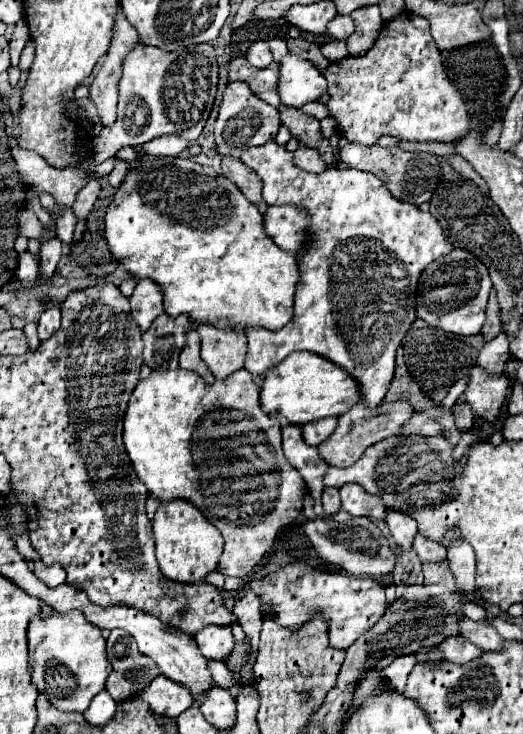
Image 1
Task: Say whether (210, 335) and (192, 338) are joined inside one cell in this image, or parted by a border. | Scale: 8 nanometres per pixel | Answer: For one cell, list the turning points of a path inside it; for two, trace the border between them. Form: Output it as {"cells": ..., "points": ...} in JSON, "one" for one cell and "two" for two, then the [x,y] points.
{"cells":"two","points":[[194,328],[200,337],[201,359],[207,364],[209,371],[215,376],[216,380]]}

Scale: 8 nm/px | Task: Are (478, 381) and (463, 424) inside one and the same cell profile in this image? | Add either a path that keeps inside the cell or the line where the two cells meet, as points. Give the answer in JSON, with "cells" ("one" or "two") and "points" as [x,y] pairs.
{"cells":"two","points":[[460,398],[463,401],[466,401],[472,407],[475,418]]}

